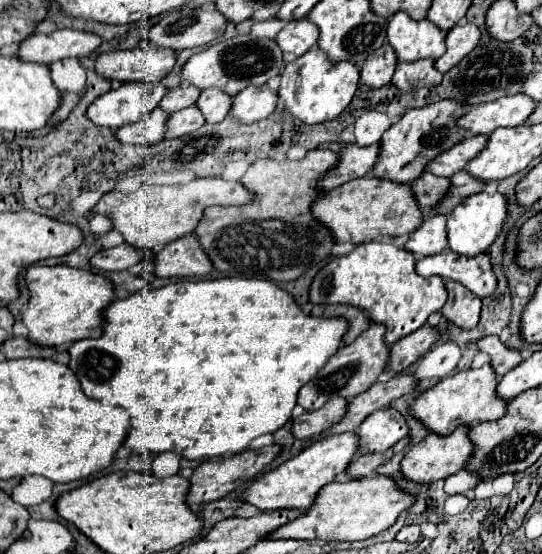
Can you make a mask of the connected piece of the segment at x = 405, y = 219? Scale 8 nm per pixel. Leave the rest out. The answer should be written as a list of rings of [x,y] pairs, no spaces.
[[[368,174],[364,178],[350,180],[344,186],[338,186],[338,188],[326,192],[326,196],[322,194],[314,202],[312,210],[314,210],[316,220],[320,220],[328,228],[332,228],[332,234],[334,234],[338,244],[340,242],[362,244],[362,242],[370,242],[370,240],[376,240],[376,238],[382,238],[382,236],[402,236],[402,234],[414,232],[422,224],[422,212],[420,212],[420,206],[416,202],[416,196],[414,196],[412,188],[408,184],[396,184],[392,180],[380,180],[372,174]]]

